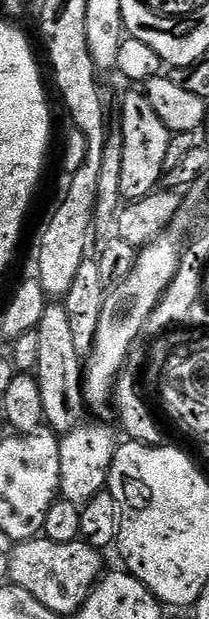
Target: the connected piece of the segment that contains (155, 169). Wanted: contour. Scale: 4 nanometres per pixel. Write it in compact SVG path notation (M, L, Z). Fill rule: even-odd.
M144 91L129 92L121 100L121 121L119 127L123 136L123 168L119 179L121 194L126 201L141 200L144 196L152 196L158 191L165 175L164 162L170 130L163 126L159 114L151 107L151 102L145 97Z

